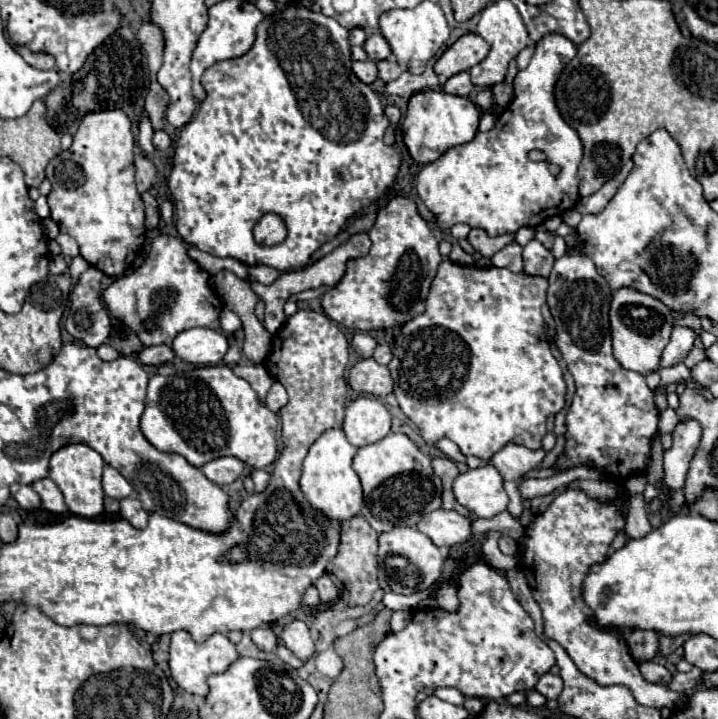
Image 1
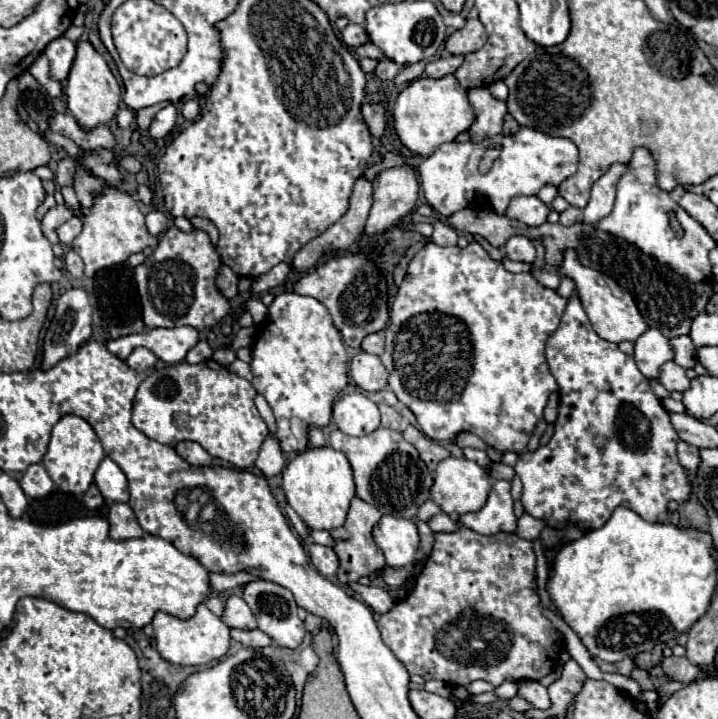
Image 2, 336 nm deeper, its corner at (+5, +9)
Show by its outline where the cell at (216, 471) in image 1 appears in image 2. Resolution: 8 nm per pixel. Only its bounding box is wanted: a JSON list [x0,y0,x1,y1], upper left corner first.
[176,441,212,467]

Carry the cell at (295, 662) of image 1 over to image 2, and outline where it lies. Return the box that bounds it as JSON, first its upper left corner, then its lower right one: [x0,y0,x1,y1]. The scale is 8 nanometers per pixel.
[232,629,272,649]

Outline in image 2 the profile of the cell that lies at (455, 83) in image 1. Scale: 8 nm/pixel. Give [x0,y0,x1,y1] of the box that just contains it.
[426,55,464,79]

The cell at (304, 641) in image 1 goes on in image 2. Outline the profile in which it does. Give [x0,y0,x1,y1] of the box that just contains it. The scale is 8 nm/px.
[242,579,306,649]

